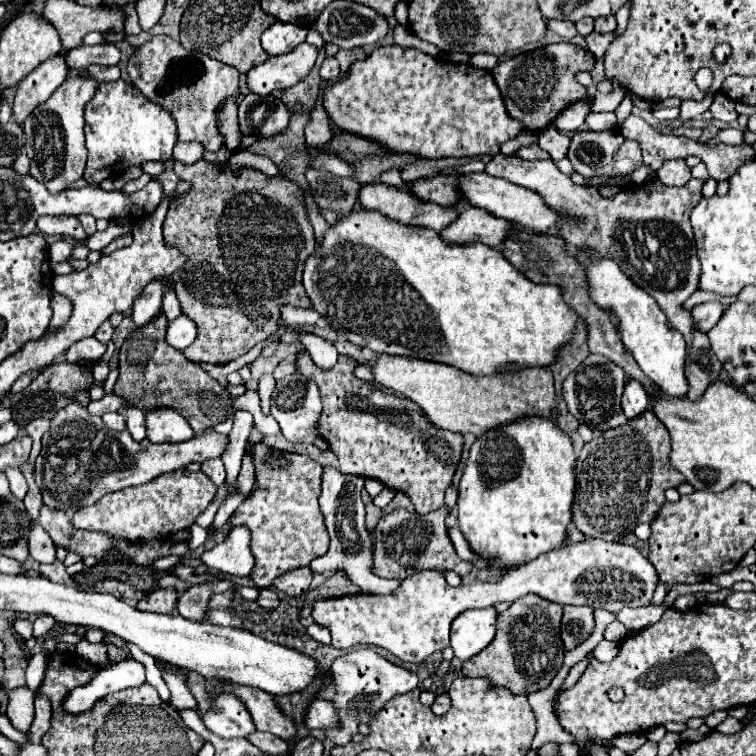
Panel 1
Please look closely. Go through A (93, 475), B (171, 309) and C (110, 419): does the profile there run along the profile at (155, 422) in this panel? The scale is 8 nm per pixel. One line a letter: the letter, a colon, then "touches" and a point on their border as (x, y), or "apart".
A: touches (168, 442)
B: apart
C: apart

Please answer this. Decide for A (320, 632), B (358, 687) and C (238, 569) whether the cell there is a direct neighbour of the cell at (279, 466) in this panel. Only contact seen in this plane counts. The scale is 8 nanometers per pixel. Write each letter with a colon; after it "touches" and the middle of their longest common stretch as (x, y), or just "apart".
A: apart
B: apart
C: touches (249, 544)

